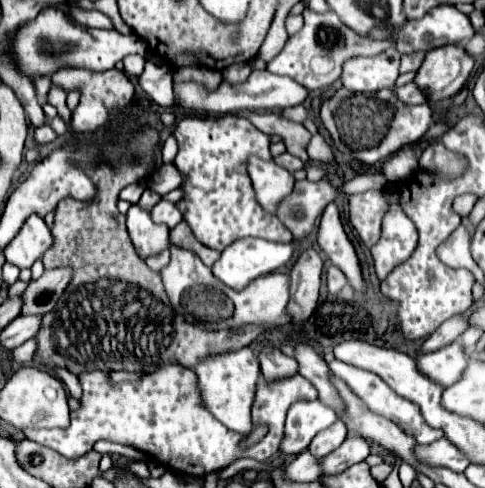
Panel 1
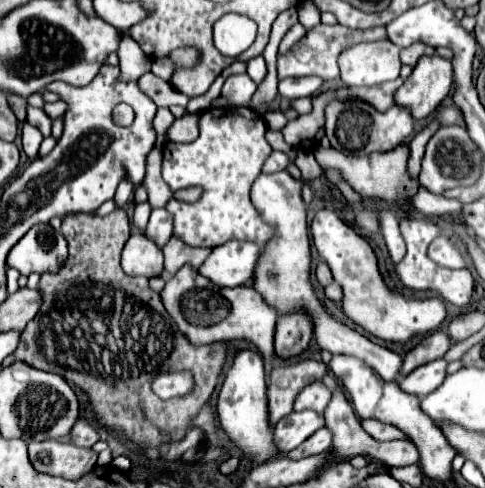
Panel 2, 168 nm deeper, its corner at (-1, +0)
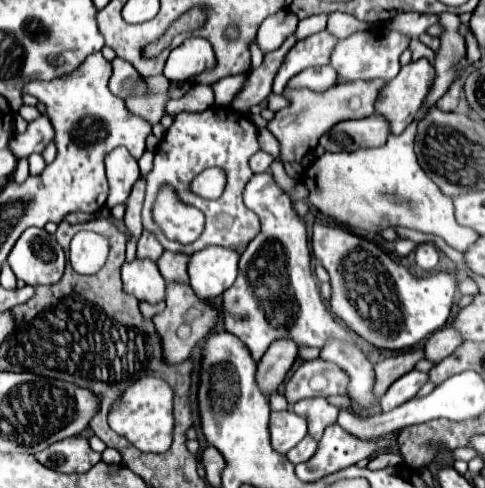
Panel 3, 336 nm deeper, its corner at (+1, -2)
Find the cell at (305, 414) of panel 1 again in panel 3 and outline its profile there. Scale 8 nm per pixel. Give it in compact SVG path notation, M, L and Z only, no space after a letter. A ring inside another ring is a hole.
M293 410L271 412L269 430L271 430L271 446L277 452L287 454L293 446L297 446L305 438L307 422Z

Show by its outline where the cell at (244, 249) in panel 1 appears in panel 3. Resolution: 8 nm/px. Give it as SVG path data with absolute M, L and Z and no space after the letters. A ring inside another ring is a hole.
M209 246L191 256L189 278L199 298L217 298L233 286L237 278L239 254L229 248Z

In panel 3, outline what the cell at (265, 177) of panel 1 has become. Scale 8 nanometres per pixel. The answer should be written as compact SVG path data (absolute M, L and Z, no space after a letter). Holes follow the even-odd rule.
M255 174L245 186L243 200L245 200L245 206L259 216L261 232L249 242L249 246L241 254L237 282L223 294L223 306L225 310L229 310L229 318L225 318L223 322L225 330L235 334L249 348L255 362L259 362L261 356L267 352L267 346L271 346L271 342L279 338L291 338L299 346L315 346L315 348L323 348L329 338L355 344L355 340L349 336L349 330L333 318L333 314L327 310L325 302L321 300L317 282L311 274L311 250L307 242L305 222L297 216L289 194L283 188L279 188L273 174ZM237 314L245 314L245 322L241 322L241 318L237 320L235 318Z

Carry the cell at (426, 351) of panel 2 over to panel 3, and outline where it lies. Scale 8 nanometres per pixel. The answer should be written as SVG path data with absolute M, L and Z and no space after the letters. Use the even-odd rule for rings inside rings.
M413 350L413 352L403 352L397 356L389 356L383 362L375 364L375 376L377 376L377 394L385 394L389 390L389 386L399 380L403 374L411 372L415 368L415 364L425 358L423 350Z

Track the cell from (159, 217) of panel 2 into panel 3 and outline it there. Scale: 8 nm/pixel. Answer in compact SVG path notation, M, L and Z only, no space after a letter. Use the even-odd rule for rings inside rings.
M143 230L139 242L137 242L137 258L151 258L157 260L163 254L163 246L155 238L155 234Z

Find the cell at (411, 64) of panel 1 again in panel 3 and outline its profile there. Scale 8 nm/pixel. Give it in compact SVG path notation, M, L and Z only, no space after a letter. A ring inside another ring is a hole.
M413 38L413 40L411 40L409 50L411 50L411 54L413 54L413 60L427 58L429 62L433 62L433 50L431 50L431 48L427 48L425 44L421 44L417 38Z

